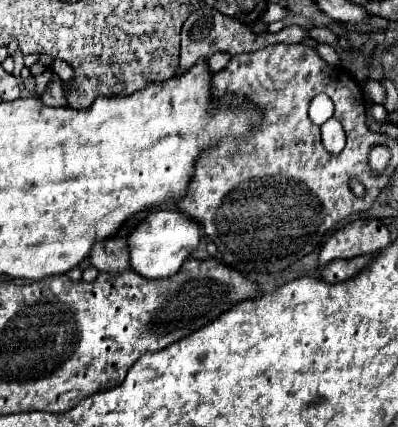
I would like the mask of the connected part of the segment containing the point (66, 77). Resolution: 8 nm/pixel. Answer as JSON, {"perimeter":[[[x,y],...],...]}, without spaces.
{"perimeter":[[[54,60],[52,64],[50,64],[50,68],[60,76],[60,80],[64,82],[64,84],[68,84],[70,80],[72,80],[72,66],[68,64],[68,62],[64,62],[64,60]]]}

